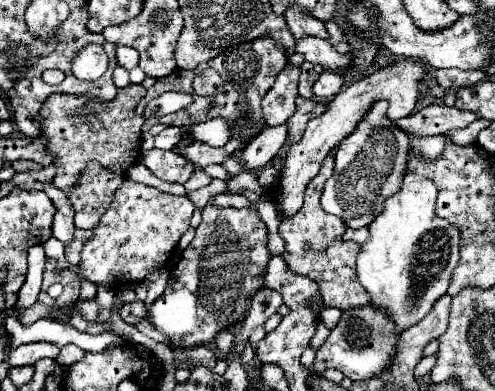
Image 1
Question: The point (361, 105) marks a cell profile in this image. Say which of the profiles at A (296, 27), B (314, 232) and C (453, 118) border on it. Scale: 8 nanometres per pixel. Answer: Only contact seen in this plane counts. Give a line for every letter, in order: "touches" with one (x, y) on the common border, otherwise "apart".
A: apart
B: touches (306, 186)
C: touches (405, 117)

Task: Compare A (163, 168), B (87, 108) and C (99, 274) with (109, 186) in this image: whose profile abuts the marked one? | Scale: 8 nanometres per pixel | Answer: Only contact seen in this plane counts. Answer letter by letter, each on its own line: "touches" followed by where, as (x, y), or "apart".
A: apart
B: touches (100, 165)
C: touches (110, 203)

